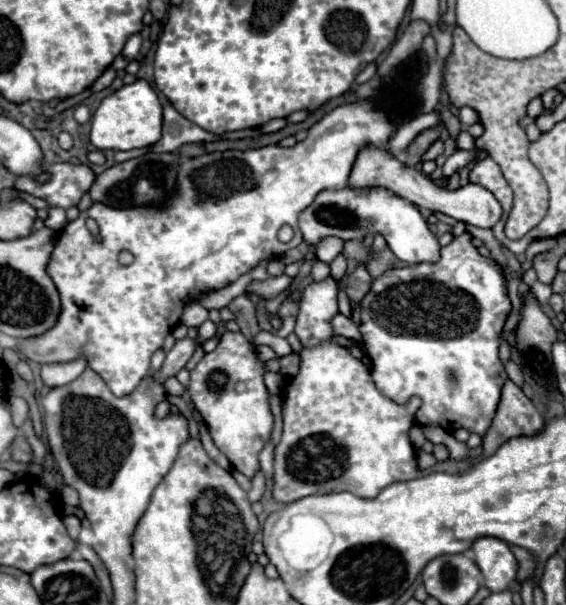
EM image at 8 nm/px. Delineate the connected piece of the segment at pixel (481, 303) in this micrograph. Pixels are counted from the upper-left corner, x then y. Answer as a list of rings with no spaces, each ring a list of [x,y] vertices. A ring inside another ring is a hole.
[[[468,233],[456,237],[440,249],[436,263],[418,263],[380,275],[362,299],[360,333],[372,359],[372,379],[386,397],[396,403],[406,403],[408,397],[418,395],[422,399],[422,407],[416,413],[418,423],[436,423],[446,431],[462,427],[484,435],[496,413],[502,385],[508,381],[504,365],[498,359],[498,347],[512,305],[502,269],[490,257],[482,257],[470,239]],[[450,373],[456,373],[454,381]]]

